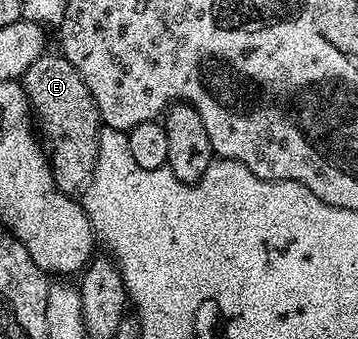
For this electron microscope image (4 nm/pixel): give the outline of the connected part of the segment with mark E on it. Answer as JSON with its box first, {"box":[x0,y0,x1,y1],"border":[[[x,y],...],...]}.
{"box":[23,51,103,194],"border":[[[46,51],[27,67],[23,84],[59,191],[80,194],[95,169],[97,140],[103,128],[101,112],[87,83],[83,83],[79,71],[60,52]]]}

